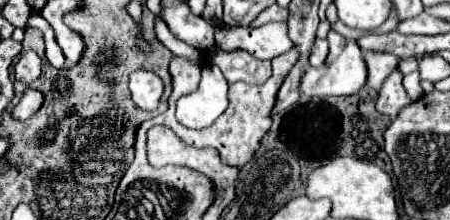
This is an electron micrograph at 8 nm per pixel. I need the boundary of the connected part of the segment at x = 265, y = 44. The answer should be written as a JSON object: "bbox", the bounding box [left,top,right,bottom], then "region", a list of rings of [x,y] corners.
{"bbox":[215,22,293,58],"region":[[[271,22],[255,30],[223,23],[215,30],[215,46],[225,52],[245,50],[255,58],[275,58],[293,48],[283,22]]]}

